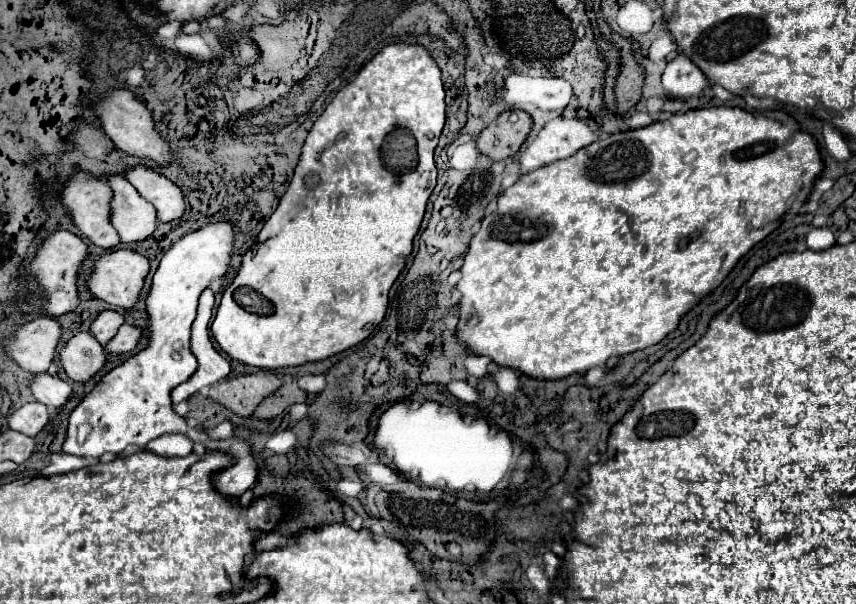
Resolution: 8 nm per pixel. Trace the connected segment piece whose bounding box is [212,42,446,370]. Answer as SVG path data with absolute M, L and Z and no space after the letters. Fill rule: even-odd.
M396 42L396 44L392 44L392 46L384 46L384 50L378 52L378 54L376 54L376 56L374 56L374 58L360 70L360 74L358 74L348 86L344 86L344 88L336 94L336 98L330 102L330 106L324 110L324 114L314 122L314 126L312 126L312 130L310 130L310 134L308 134L308 138L306 138L306 142L304 142L300 162L298 162L298 166L296 166L296 170L294 170L294 178L292 178L292 182L290 182L286 194L282 196L282 200L280 200L276 212L270 216L270 220L268 220L266 226L264 226L264 230L272 230L272 238L268 238L266 242L258 244L258 248L256 248L256 252L250 256L250 260L244 260L244 262L242 262L242 268L240 268L238 276L234 278L234 282L230 284L230 288L224 292L222 302L220 302L220 306L218 306L216 318L214 318L214 322L212 322L212 334L214 334L216 342L218 342L218 346L220 346L226 354L230 354L232 358L236 358L236 360L240 360L240 362L244 362L244 364L256 366L256 368L270 368L270 370L274 370L274 368L286 368L286 366L300 366L300 364L306 364L306 362L324 360L324 358L328 358L328 356L334 356L334 354L338 354L338 352L344 352L344 350L348 350L348 348L360 344L364 338L368 338L368 336L372 334L370 330L376 328L376 326L382 322L382 318L384 318L384 314L386 314L386 306L388 306L388 292L390 292L392 284L396 282L398 274L402 272L402 268L404 268L404 264L406 264L406 256L412 252L412 242L414 242L414 236L418 234L418 228L420 228L420 222L422 222L422 216L424 216L424 210L426 210L426 202L428 202L428 198L430 198L430 194L432 194L432 190L434 190L434 186L436 186L434 148L436 148L436 144L438 144L438 138L440 138L442 128L444 128L444 122L446 122L446 102L444 102L446 92L444 92L444 86L442 86L440 76L442 76L442 74L440 74L440 68L438 68L436 60L430 56L430 52L428 52L424 46L418 46L418 44L406 44L406 42ZM394 124L406 124L406 128L410 128L410 130L406 130L406 128L398 128L398 130L390 132L390 128L394 128ZM382 162L384 162L384 166L386 166L388 170L394 170L394 172L406 172L406 174L402 174L402 176L394 176L394 172L386 172L386 168L382 168Z

